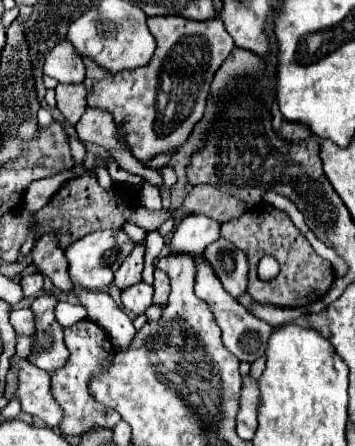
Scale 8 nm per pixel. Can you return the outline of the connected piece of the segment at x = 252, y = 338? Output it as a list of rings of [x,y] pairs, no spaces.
[[[198,257],[196,265],[198,265],[198,273],[196,273],[196,287],[194,287],[194,291],[196,291],[196,295],[200,299],[204,299],[212,307],[212,313],[214,313],[214,317],[218,321],[218,327],[222,329],[222,343],[224,343],[224,347],[232,355],[236,355],[240,361],[252,363],[254,359],[258,359],[260,355],[264,355],[264,351],[266,351],[266,339],[268,339],[272,327],[266,321],[256,319],[234,297],[230,297],[224,291],[222,283],[218,281],[218,277],[214,275],[214,271],[208,267],[208,263],[204,259]]]

